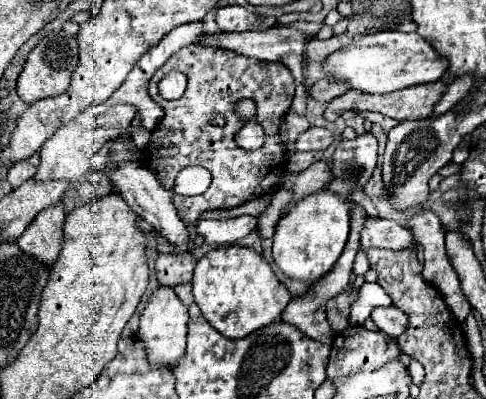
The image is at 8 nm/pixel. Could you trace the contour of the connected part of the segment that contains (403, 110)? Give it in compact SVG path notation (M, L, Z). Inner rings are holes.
M438 80L438 82L432 82L432 84L418 84L418 86L410 86L410 88L404 88L404 90L396 90L396 92L390 92L390 94L366 94L366 92L360 92L360 90L348 90L346 94L334 98L326 112L324 112L324 118L328 122L336 122L342 112L346 110L372 110L372 112L382 112L384 116L390 116L398 122L406 122L406 120L426 120L432 116L432 110L434 106L438 104L438 100L442 98L442 94L446 92L448 84L444 80Z

